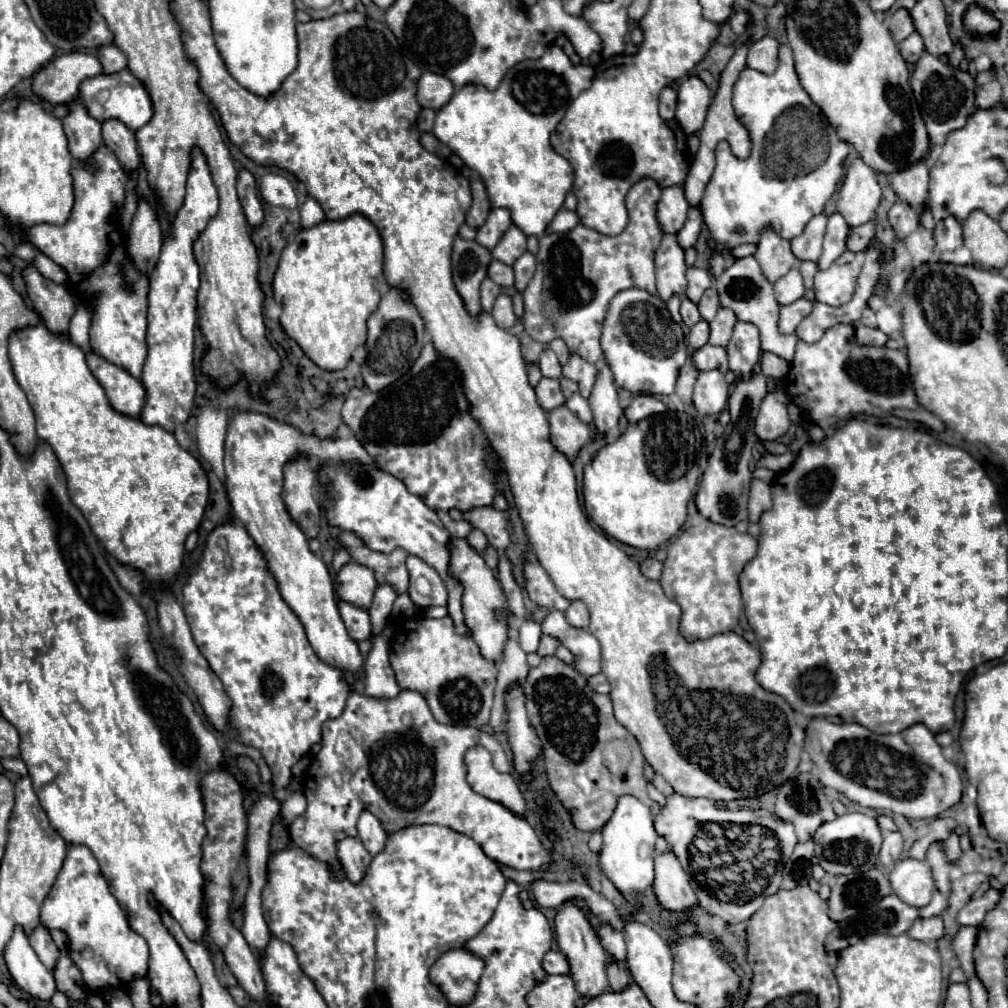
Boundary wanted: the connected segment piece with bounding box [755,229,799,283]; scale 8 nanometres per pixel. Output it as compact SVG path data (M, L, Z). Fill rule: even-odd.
M765 229L761 235L761 241L757 243L757 253L755 253L757 263L761 265L763 275L767 281L775 283L779 277L783 277L789 269L797 267L797 259L791 253L789 241L777 237L771 229Z

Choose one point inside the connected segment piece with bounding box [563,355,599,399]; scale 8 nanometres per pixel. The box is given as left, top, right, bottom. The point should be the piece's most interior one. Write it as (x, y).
(578, 369)

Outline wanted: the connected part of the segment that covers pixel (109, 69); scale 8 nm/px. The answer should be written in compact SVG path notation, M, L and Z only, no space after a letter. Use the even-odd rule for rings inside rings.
M115 45L99 47L97 59L103 65L103 73L105 75L113 75L113 73L119 73L119 71L127 69L127 57Z

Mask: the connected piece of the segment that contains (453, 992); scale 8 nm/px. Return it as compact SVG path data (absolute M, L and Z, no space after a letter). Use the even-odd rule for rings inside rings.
M453 949L443 953L429 969L429 979L437 985L451 1005L467 1005L483 973L483 961L465 949Z

